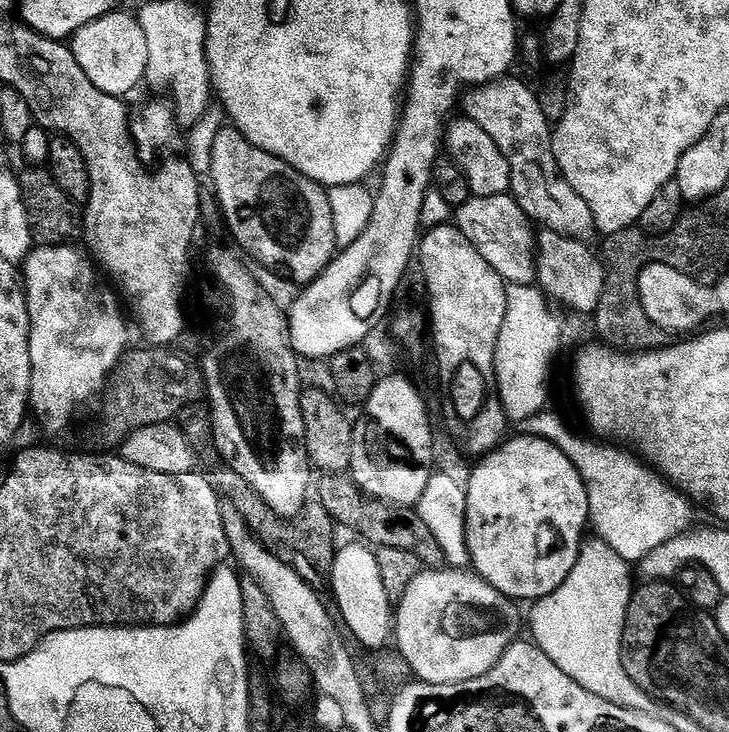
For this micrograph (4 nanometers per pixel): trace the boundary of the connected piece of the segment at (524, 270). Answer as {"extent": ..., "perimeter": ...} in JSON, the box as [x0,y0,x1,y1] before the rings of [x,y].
{"extent":[455,195,538,286],"perimeter":[[[511,195],[473,196],[465,204],[455,209],[455,227],[460,229],[466,238],[494,266],[501,278],[512,286],[528,286],[536,280],[536,253],[538,240],[532,236],[533,225],[528,215],[520,209],[518,202]]]}

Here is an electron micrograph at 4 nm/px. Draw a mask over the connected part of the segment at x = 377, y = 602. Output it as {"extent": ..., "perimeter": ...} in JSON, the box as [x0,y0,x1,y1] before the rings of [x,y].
{"extent":[331,543,394,648],"perimeter":[[[367,543],[348,544],[339,549],[332,567],[331,595],[336,596],[336,604],[340,607],[338,616],[352,631],[351,639],[364,648],[384,648],[394,636],[394,602],[386,594],[386,586],[382,584],[382,573],[378,570],[378,558],[375,551]]]}

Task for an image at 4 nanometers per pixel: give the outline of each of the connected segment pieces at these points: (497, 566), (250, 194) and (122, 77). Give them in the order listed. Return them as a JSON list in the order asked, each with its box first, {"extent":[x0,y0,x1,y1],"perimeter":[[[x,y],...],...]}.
[{"extent":[466,434,590,602],"perimeter":[[[519,434],[513,436],[513,440],[512,437],[505,439],[500,447],[483,457],[477,463],[480,465],[473,470],[472,477],[466,480],[468,490],[468,549],[472,554],[471,567],[474,569],[475,575],[482,577],[487,584],[494,586],[494,590],[498,590],[513,602],[519,602],[519,600],[535,602],[541,600],[544,596],[554,594],[554,590],[558,590],[558,586],[562,586],[562,582],[566,582],[570,570],[574,570],[574,566],[580,557],[580,548],[584,545],[586,539],[584,528],[586,532],[590,524],[588,519],[590,502],[588,501],[588,491],[574,466],[574,462],[570,462],[570,458],[566,458],[566,454],[562,454],[562,450],[558,450],[558,446],[554,446],[549,440],[543,440],[537,436],[522,436]]]},{"extent":[210,126,338,286],"perimeter":[[[235,126],[221,127],[218,138],[214,138],[214,162],[212,163],[212,171],[210,173],[212,184],[216,187],[216,196],[220,199],[220,208],[224,211],[224,220],[228,223],[228,228],[232,231],[232,236],[261,264],[264,268],[269,268],[272,272],[277,272],[280,276],[285,276],[288,280],[293,280],[299,286],[307,286],[313,280],[317,280],[328,268],[328,264],[337,255],[338,245],[336,243],[336,235],[334,234],[334,214],[330,210],[330,198],[327,191],[315,180],[311,180],[306,174],[302,174],[294,166],[287,164],[282,158],[278,158],[274,154],[270,154],[266,150],[262,150],[258,146],[254,146],[248,139],[240,133],[239,128]]]},{"extent":[70,10,150,98],"perimeter":[[[117,10],[106,18],[98,18],[98,22],[82,26],[71,37],[70,47],[78,66],[86,70],[86,78],[106,94],[124,98],[127,92],[145,83],[150,50],[146,50],[146,33],[135,15],[127,16],[123,10]]]}]

